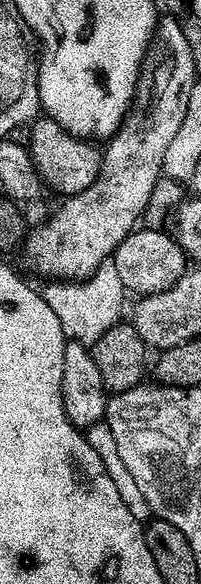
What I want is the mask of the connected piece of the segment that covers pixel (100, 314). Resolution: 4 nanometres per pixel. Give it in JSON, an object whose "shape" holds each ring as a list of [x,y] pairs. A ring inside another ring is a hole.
{"shape":[[[111,260],[100,264],[92,276],[82,281],[53,281],[46,284],[41,296],[50,310],[62,322],[65,337],[73,343],[91,345],[102,336],[110,326],[119,323],[120,312],[126,297],[126,290],[118,275],[117,267]]]}

